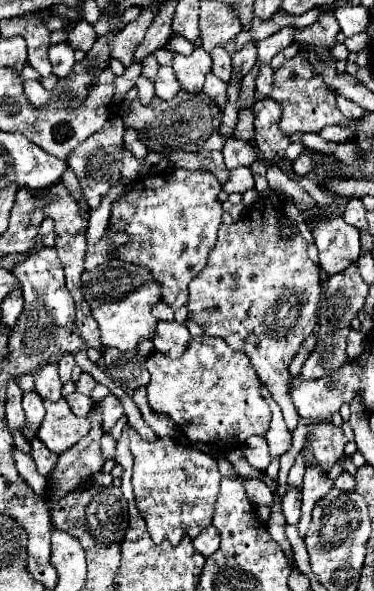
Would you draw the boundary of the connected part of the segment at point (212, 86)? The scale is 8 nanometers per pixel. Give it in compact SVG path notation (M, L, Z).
M209 74L207 76L207 80L205 80L205 86L203 86L203 92L211 98L211 100L215 100L217 102L217 106L219 108L225 108L225 104L227 104L227 84L225 82L221 82L217 76L213 76L213 74Z

